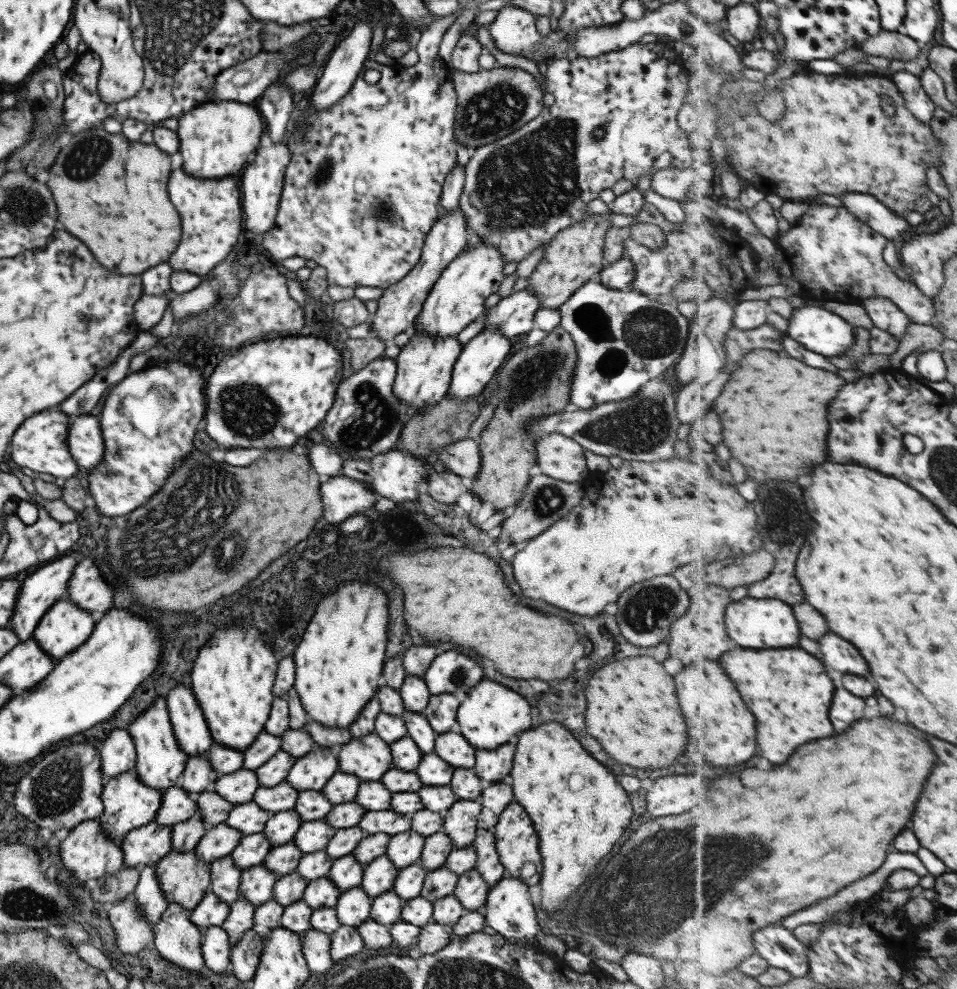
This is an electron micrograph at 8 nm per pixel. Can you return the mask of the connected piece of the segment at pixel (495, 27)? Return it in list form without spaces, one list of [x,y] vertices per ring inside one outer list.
[[[505,5],[498,10],[495,18],[490,22],[489,29],[491,40],[500,51],[520,55],[535,62],[538,66],[549,60],[550,53],[547,52],[547,37],[543,38],[535,28],[534,15],[528,10],[520,9],[519,6]]]

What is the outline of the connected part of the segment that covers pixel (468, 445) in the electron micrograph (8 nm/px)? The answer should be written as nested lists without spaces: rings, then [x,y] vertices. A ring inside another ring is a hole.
[[[462,439],[449,444],[437,455],[446,471],[463,478],[473,478],[480,469],[480,454],[477,441]]]

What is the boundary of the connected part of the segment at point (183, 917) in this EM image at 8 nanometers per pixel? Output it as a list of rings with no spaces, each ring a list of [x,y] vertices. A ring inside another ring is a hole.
[[[166,903],[162,913],[159,924],[155,924],[153,928],[151,947],[154,947],[163,959],[183,970],[203,970],[204,960],[200,951],[202,930],[189,922],[189,912],[182,909],[179,903]]]

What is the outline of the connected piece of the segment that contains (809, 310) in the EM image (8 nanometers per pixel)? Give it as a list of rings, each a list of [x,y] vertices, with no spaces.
[[[808,300],[805,306],[794,310],[789,319],[789,330],[787,336],[804,344],[809,350],[825,356],[846,355],[855,344],[855,326],[851,325],[845,318],[827,310],[827,307],[817,304],[817,300]]]

